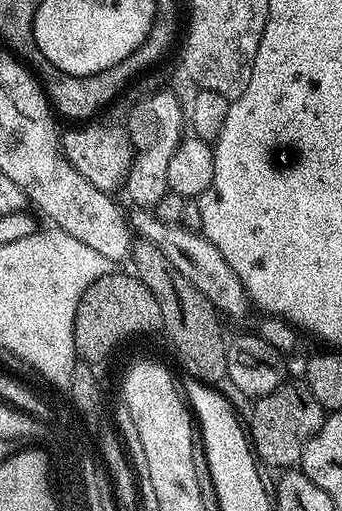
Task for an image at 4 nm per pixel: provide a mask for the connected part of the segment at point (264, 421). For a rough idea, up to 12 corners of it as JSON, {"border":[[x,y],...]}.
{"border":[[283,381],[253,400],[248,438],[263,464],[301,464],[324,409]]}

